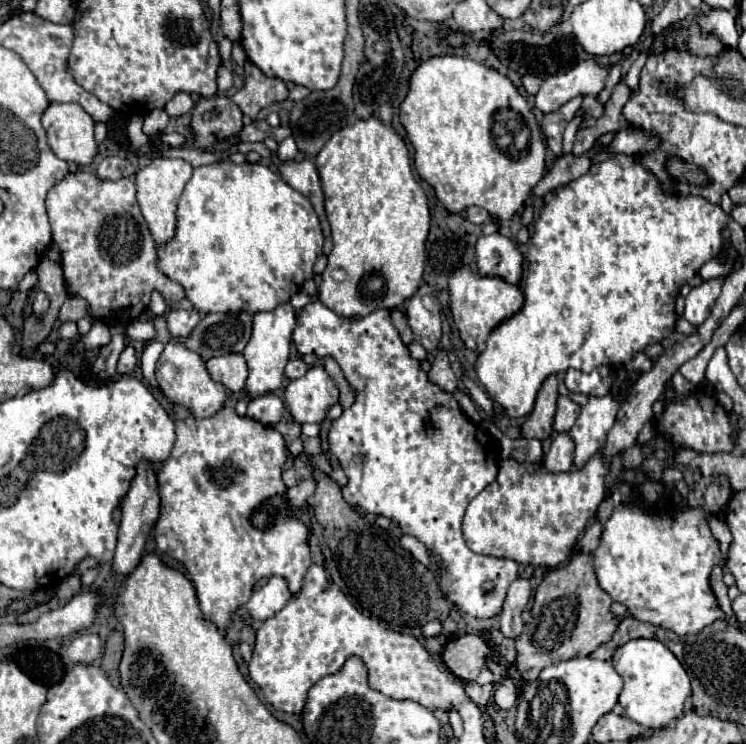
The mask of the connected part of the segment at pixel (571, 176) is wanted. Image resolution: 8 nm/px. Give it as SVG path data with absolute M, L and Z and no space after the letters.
M616 131L604 133L604 135L596 141L596 145L594 145L590 151L586 151L584 155L580 155L580 157L576 157L576 155L572 155L572 153L560 155L560 157L554 161L552 169L538 181L538 185L534 187L532 193L534 193L536 197L542 197L542 195L546 195L548 191L554 191L554 189L560 187L560 185L566 185L566 183L570 183L570 181L582 177L582 173L586 173L586 171L590 169L592 157L594 157L596 153L608 149L614 137L616 137Z

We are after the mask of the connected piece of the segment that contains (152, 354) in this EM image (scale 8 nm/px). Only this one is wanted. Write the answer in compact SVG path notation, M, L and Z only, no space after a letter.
M150 341L142 353L142 373L146 377L146 381L150 385L156 385L156 377L154 377L154 371L156 371L156 361L160 357L164 349L164 343L162 341Z

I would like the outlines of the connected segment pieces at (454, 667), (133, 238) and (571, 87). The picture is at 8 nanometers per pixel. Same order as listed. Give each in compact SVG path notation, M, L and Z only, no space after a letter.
M460 635L446 643L442 661L462 681L474 681L486 667L490 645L480 635Z
M70 173L60 183L56 183L46 197L46 209L52 225L52 239L62 251L64 281L70 295L84 297L90 303L94 317L114 323L120 321L120 311L126 307L138 307L138 315L148 307L150 293L158 289L168 305L184 299L184 289L180 283L168 279L156 265L156 243L148 231L148 225L140 213L136 201L136 185L132 179L100 181L94 173Z
M582 61L582 65L576 65L566 73L548 77L534 95L534 103L542 113L552 113L576 95L600 93L606 77L608 69L604 65L598 65L596 61Z

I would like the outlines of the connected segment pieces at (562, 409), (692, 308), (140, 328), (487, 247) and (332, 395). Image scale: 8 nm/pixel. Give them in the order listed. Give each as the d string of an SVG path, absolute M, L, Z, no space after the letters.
M558 397L558 409L556 409L556 419L554 419L554 429L558 433L568 431L574 425L574 421L578 419L578 413L580 413L580 405L578 403L574 403L568 397Z
M722 277L718 279L710 279L710 281L704 281L702 285L694 287L688 297L686 297L686 307L684 307L684 319L690 321L694 327L702 325L706 321L706 317L710 315L710 309L714 307L714 301L720 293L720 287L722 287Z
M134 321L128 325L128 331L126 331L128 337L136 337L136 339L142 339L142 341L148 341L148 339L154 339L156 337L156 327L154 323L144 323L144 321Z
M500 233L478 237L474 255L482 277L500 277L510 285L516 285L522 279L524 257L508 237Z
M310 367L304 377L288 383L284 401L298 423L322 423L330 405L338 403L338 389L322 367Z

